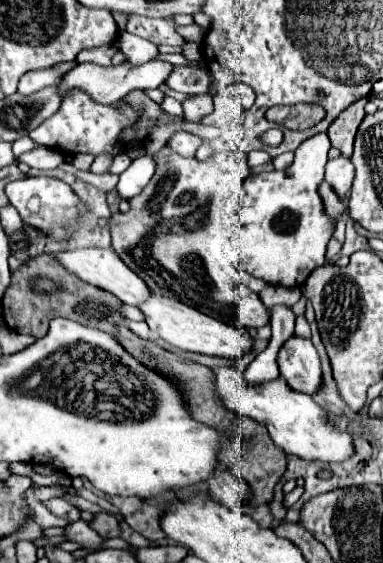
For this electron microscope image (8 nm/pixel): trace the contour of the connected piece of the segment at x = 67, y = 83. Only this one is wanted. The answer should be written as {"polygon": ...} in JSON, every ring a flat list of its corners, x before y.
{"polygon":[[150,60,142,66,130,66,130,64,118,64,118,66,98,66,98,64,78,64,74,70,66,72,62,76,62,80,56,84,60,96,64,98,70,90,80,88,82,92,88,92,88,96,92,96,92,100,96,100,98,104,114,104,120,98,124,98,128,92,132,90,146,90,146,88,158,88,168,74,172,72,172,64,168,62,160,62,160,60]]}

